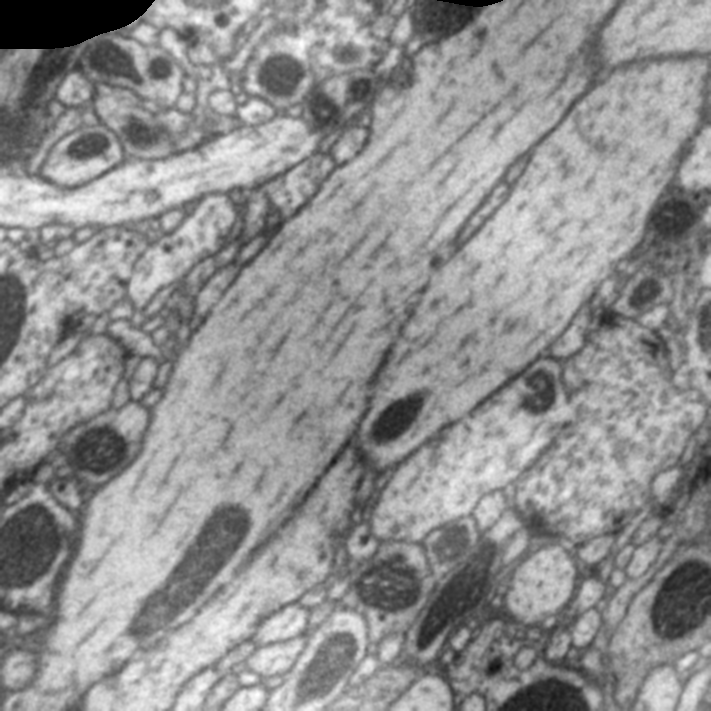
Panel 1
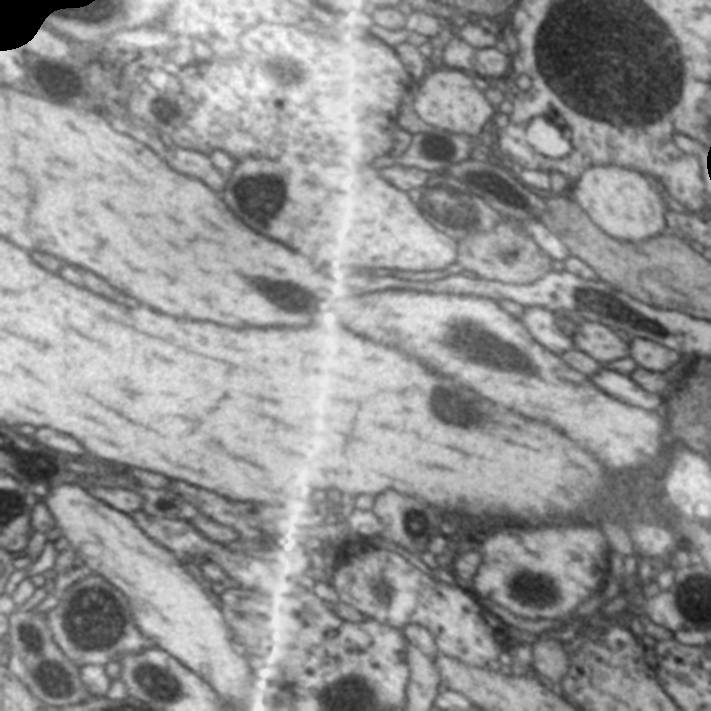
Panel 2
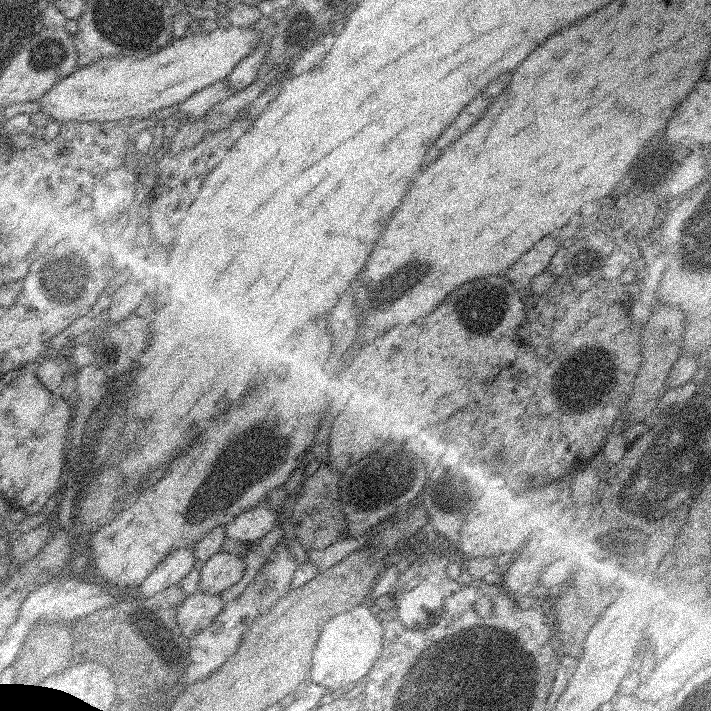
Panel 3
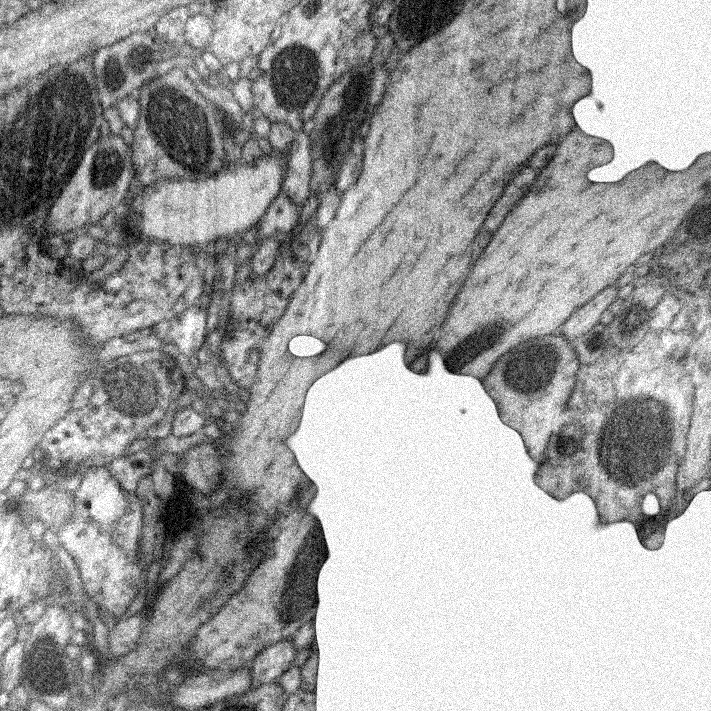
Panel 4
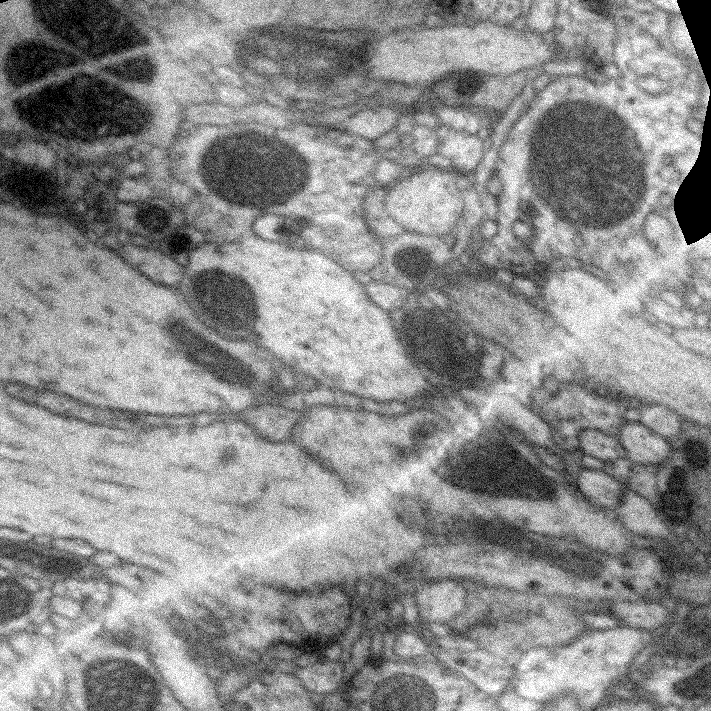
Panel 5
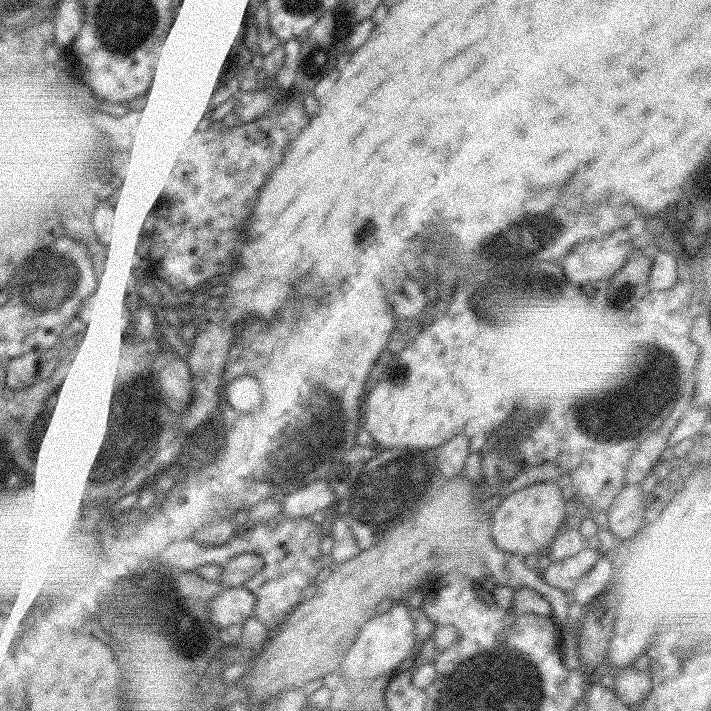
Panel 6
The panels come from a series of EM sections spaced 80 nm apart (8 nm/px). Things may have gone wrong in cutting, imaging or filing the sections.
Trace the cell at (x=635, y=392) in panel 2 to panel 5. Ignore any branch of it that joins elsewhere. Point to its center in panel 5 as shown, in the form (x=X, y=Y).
(x=601, y=488)

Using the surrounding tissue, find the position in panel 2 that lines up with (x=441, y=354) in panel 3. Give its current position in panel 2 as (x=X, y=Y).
(x=319, y=218)

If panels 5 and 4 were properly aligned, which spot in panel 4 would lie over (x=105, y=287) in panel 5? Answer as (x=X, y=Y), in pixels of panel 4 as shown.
(x=596, y=261)

